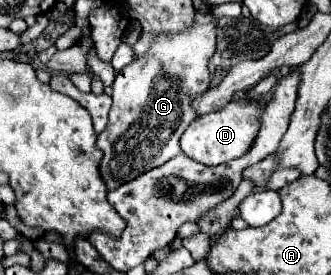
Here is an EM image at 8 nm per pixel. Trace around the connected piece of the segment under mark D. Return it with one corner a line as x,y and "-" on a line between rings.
241,98
237,102
229,102
229,106
225,106
219,112
197,116
181,136
183,154
207,166
217,166
243,156
251,148
253,138
259,130
259,118
263,108
265,102
251,102
251,100
247,102

